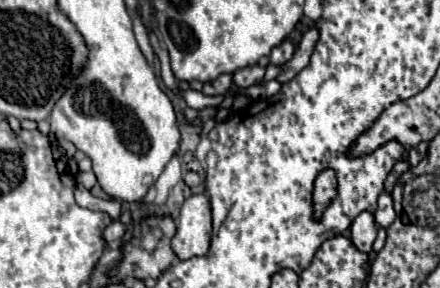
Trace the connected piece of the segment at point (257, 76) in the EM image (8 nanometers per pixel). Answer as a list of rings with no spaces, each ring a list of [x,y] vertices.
[[[252,65],[252,67],[244,67],[244,69],[238,69],[232,73],[232,81],[236,87],[240,89],[248,89],[252,85],[258,85],[262,83],[264,79],[264,65]]]

